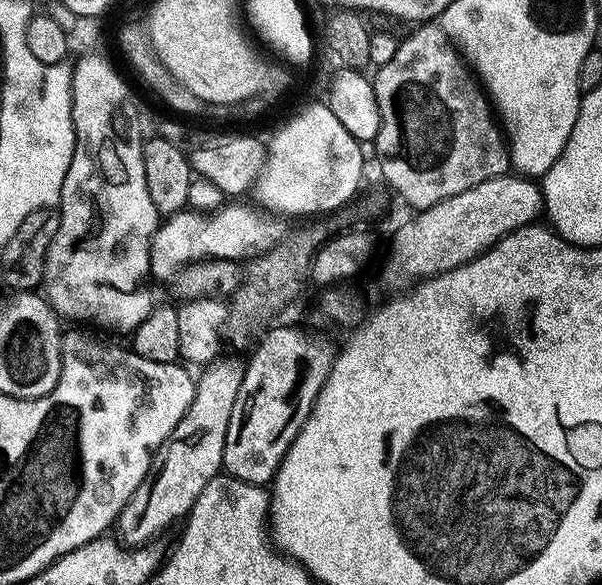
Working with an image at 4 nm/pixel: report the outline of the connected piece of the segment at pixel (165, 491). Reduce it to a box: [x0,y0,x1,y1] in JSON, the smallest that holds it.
[117,355,245,546]

